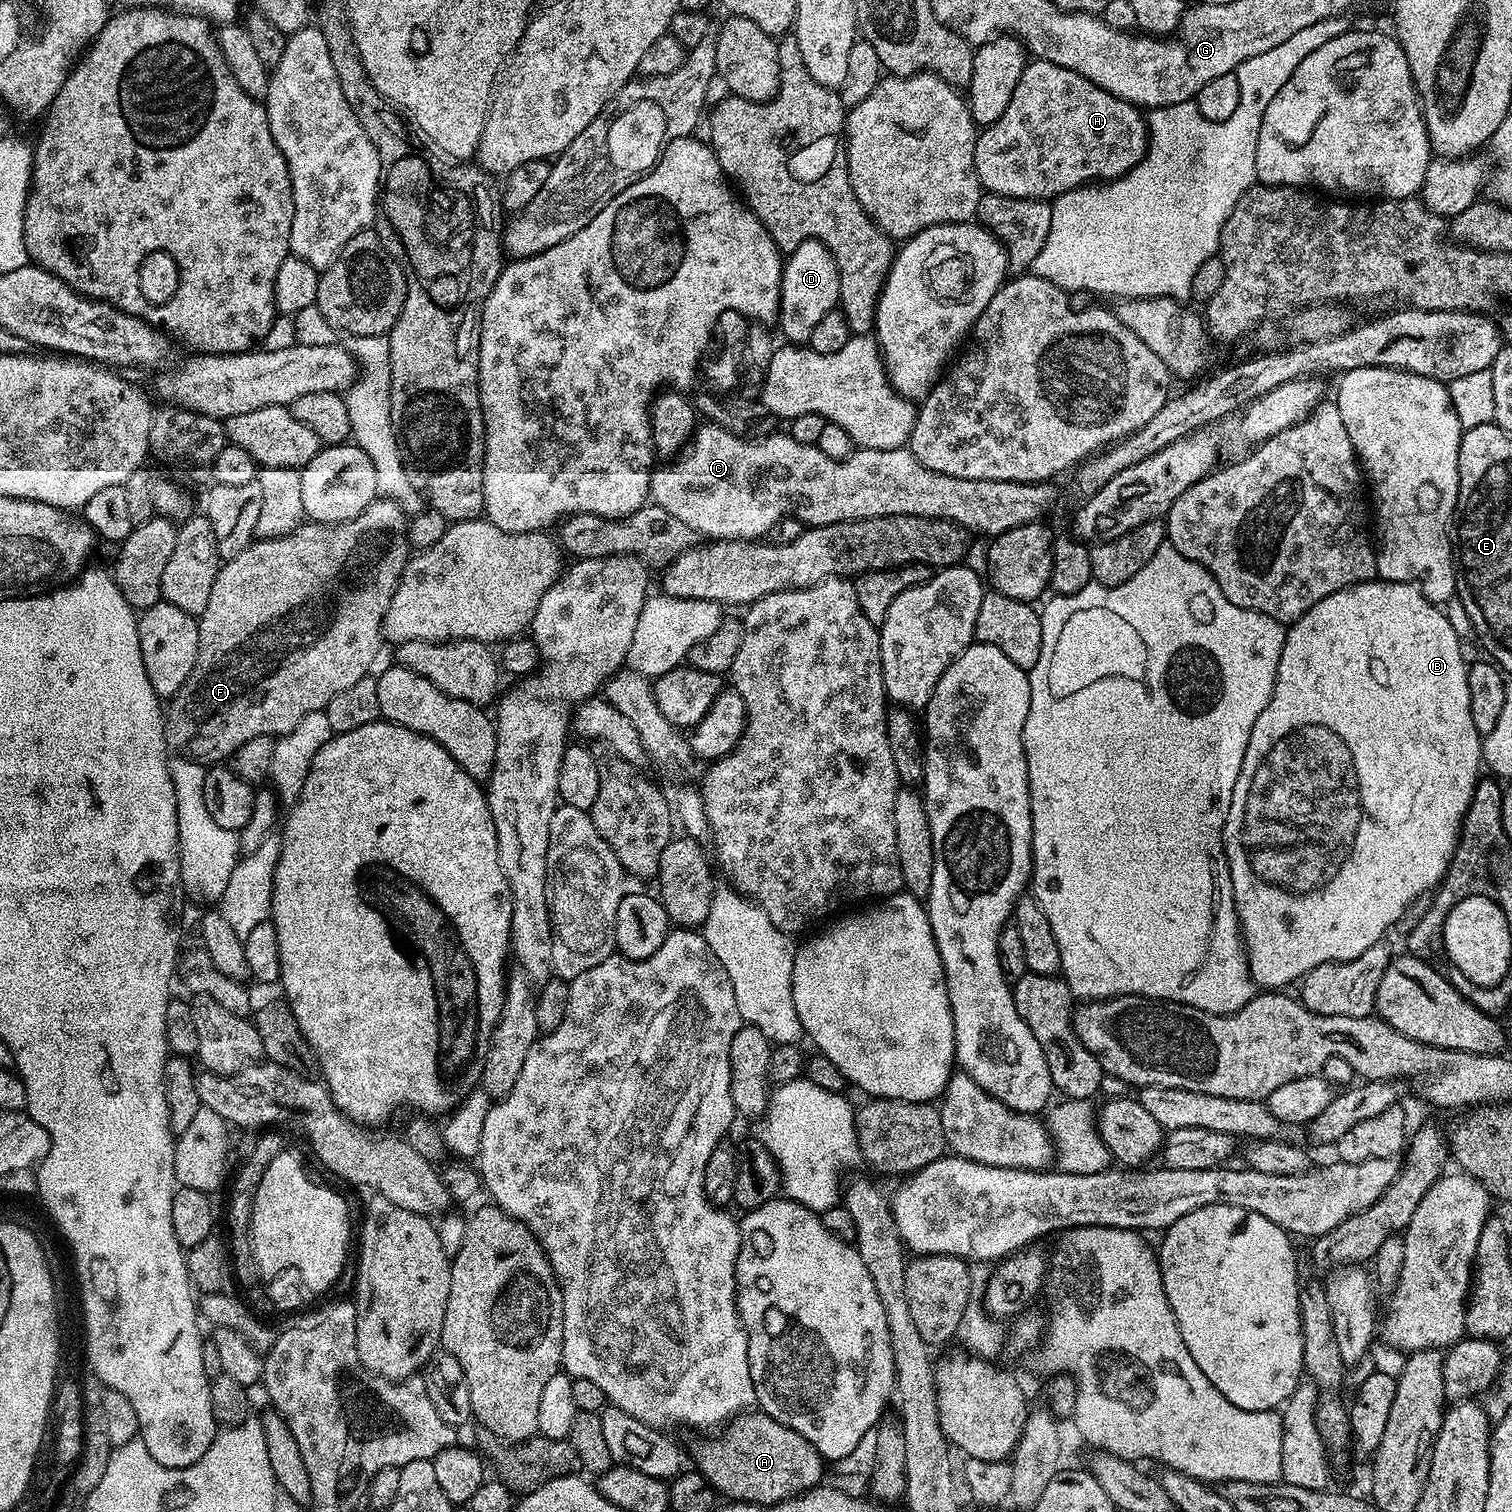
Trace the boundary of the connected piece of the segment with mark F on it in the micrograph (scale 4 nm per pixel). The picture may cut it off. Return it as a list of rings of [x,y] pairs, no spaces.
[[[377,498],[370,506],[366,506],[366,510],[362,510],[362,514],[346,522],[305,522],[285,536],[269,540],[256,538],[246,550],[242,550],[242,554],[221,563],[214,578],[214,586],[210,589],[210,602],[206,602],[206,610],[202,610],[198,618],[198,658],[194,662],[194,670],[190,670],[190,678],[186,678],[182,690],[178,690],[178,694],[171,697],[169,704],[172,705],[167,705],[166,708],[166,732],[174,741],[175,751],[177,748],[181,757],[196,760],[205,766],[216,766],[227,761],[232,753],[238,750],[238,746],[242,746],[242,742],[250,742],[250,738],[285,736],[287,732],[294,730],[294,726],[298,726],[298,722],[302,722],[302,718],[306,718],[306,714],[324,711],[334,694],[342,694],[342,690],[354,686],[354,682],[373,671],[372,663],[375,662],[376,655],[380,652],[380,644],[382,645],[384,640],[384,615],[390,610],[390,600],[394,598],[394,592],[400,585],[404,568],[410,559],[409,519],[408,513],[401,510],[398,502]]]

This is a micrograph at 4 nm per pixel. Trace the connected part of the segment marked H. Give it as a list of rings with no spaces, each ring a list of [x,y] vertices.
[[[1033,59],[1031,62],[1025,63],[1024,72],[1018,78],[1018,86],[1014,86],[1014,94],[1010,94],[1010,106],[1006,106],[1006,110],[1002,110],[1002,118],[998,118],[993,124],[987,125],[977,135],[974,166],[976,167],[976,177],[980,179],[981,189],[996,192],[999,196],[1051,201],[1063,192],[1068,192],[1071,188],[1082,188],[1089,182],[1107,182],[1117,180],[1119,176],[1125,176],[1131,168],[1138,166],[1138,162],[1144,159],[1144,154],[1147,151],[1148,122],[1145,113],[1135,104],[1102,90],[1094,82],[1090,82],[1090,78],[1082,78],[1082,74],[1078,74],[1074,70],[1054,66],[1054,62]]]

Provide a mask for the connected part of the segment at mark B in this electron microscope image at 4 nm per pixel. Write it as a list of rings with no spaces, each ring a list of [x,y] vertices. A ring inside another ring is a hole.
[[[1379,578],[1322,598],[1322,602],[1310,606],[1310,610],[1302,614],[1302,618],[1293,620],[1287,629],[1272,697],[1266,710],[1258,714],[1254,730],[1250,730],[1242,770],[1238,782],[1234,782],[1230,814],[1226,814],[1224,823],[1224,856],[1228,859],[1236,919],[1240,922],[1248,975],[1253,985],[1264,990],[1284,990],[1289,987],[1287,984],[1303,981],[1308,972],[1318,966],[1341,964],[1366,954],[1366,950],[1381,943],[1380,939],[1403,918],[1404,911],[1423,892],[1431,893],[1444,879],[1456,843],[1460,841],[1464,815],[1482,776],[1482,737],[1474,726],[1474,718],[1470,718],[1468,664],[1460,647],[1461,638],[1454,634],[1447,615],[1425,598],[1419,586]]]

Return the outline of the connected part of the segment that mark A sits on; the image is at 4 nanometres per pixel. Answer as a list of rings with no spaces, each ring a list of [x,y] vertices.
[[[749,1410],[740,1413],[720,1434],[717,1440],[704,1440],[697,1446],[694,1468],[712,1483],[721,1497],[729,1501],[741,1504],[777,1504],[789,1500],[791,1496],[799,1496],[801,1492],[809,1492],[823,1481],[820,1479],[824,1476],[826,1461],[819,1450],[806,1438],[802,1438],[802,1434],[790,1430],[790,1426],[770,1418],[764,1412]]]

